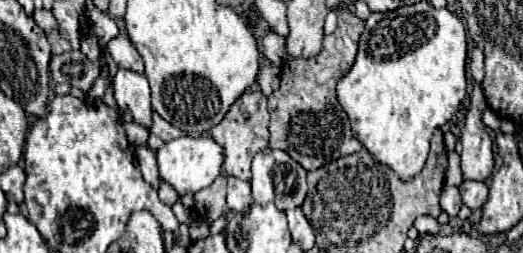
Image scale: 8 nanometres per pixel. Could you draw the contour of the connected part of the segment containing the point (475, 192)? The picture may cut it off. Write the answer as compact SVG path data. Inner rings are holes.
M464 181L460 185L460 193L462 193L462 203L468 205L472 211L482 209L482 205L488 199L488 187L482 181Z

